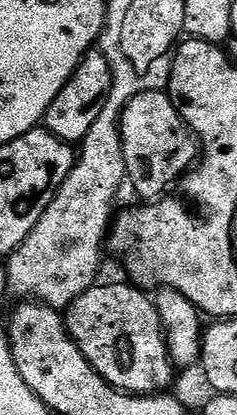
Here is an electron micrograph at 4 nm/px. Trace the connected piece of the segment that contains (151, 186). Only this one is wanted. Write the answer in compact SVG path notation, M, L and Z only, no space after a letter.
M165 91L139 93L139 97L135 97L125 106L121 114L121 140L128 186L130 188L133 186L145 201L160 200L172 188L169 186L173 182L174 186L199 159L197 137L185 124L179 109L175 109L171 97Z

